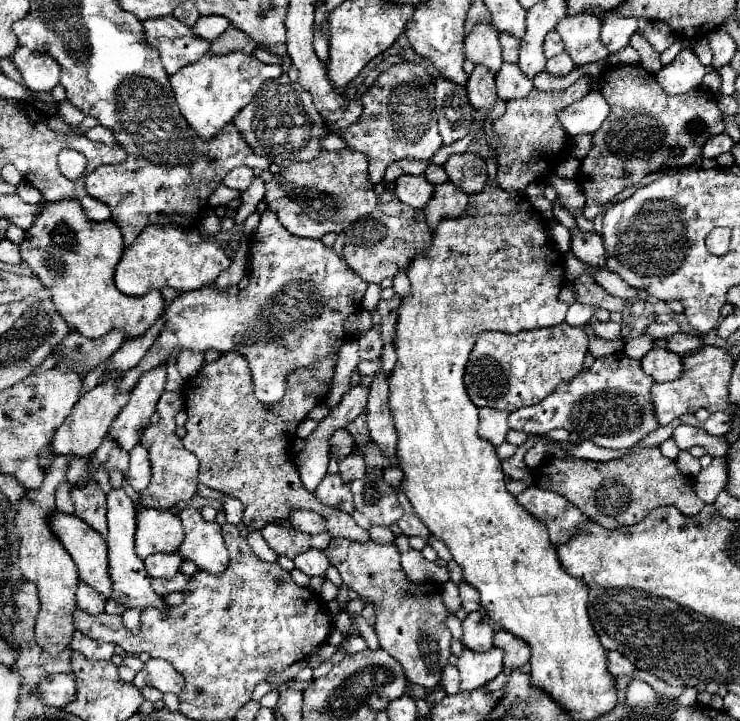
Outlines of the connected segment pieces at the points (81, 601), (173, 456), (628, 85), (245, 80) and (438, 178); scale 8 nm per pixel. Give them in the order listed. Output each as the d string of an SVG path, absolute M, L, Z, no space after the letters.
M78 582L76 602L78 602L78 608L82 608L88 614L100 614L100 612L104 612L104 604L106 604L106 600L98 592L94 592L94 588L90 588L84 582Z
M164 392L158 400L156 412L160 414L160 422L156 426L148 426L140 438L142 446L148 450L150 454L150 462L152 462L152 480L148 484L148 488L144 488L140 492L140 500L136 502L136 510L144 510L144 508L160 508L160 510L168 510L172 506L176 506L182 500L190 500L196 494L196 486L198 486L198 458L188 452L182 446L182 440L176 436L176 424L174 424L174 416L184 410L184 402L180 398L178 392Z
M612 66L604 70L600 76L600 92L610 104L610 114L604 120L604 124L594 132L594 146L588 152L588 156L582 160L580 178L578 178L578 184L586 196L584 218L588 220L594 220L596 214L600 212L600 206L610 204L614 196L620 194L622 190L636 186L646 174L694 164L702 156L702 144L708 140L708 136L724 132L724 118L714 96L710 96L704 90L666 96L666 92L658 86L658 82L650 74L646 72L642 74L638 66L624 66L618 70L616 66Z
M242 50L228 54L206 52L198 62L182 68L182 72L170 74L170 86L186 122L196 130L200 138L210 138L234 120L238 110L256 96L256 92L266 80L278 78L280 74L280 66L264 64L258 58L244 54Z
M430 164L424 172L424 178L430 182L430 184L442 184L442 180L448 180L446 172L442 166L436 166L436 164Z

